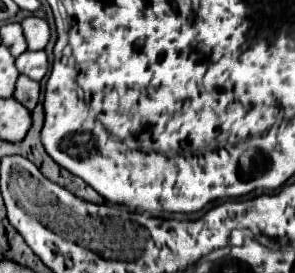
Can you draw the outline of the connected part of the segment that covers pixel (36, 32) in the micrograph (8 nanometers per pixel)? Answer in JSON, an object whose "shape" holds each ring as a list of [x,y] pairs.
{"shape":[[[29,16],[21,22],[29,50],[45,50],[49,42],[49,24],[37,16]]]}

